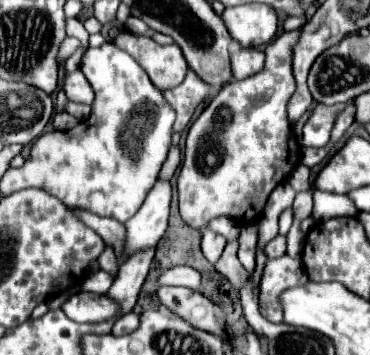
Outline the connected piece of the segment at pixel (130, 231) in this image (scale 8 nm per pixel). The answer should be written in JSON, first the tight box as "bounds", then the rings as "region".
{"bounds":[118,182,172,266],"region":[[[156,182],[152,192],[148,192],[140,210],[124,224],[126,226],[126,240],[122,256],[118,258],[118,266],[124,264],[136,250],[154,248],[158,240],[164,236],[168,226],[170,214],[170,198],[172,188],[170,182]]]}

